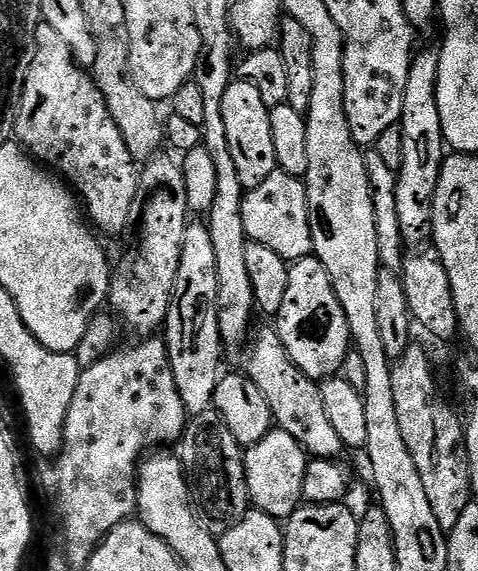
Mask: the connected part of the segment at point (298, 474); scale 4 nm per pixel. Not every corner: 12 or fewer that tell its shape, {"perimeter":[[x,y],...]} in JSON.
{"perimeter":[[272,428],[243,454],[250,504],[276,519],[304,504],[308,460]]}

